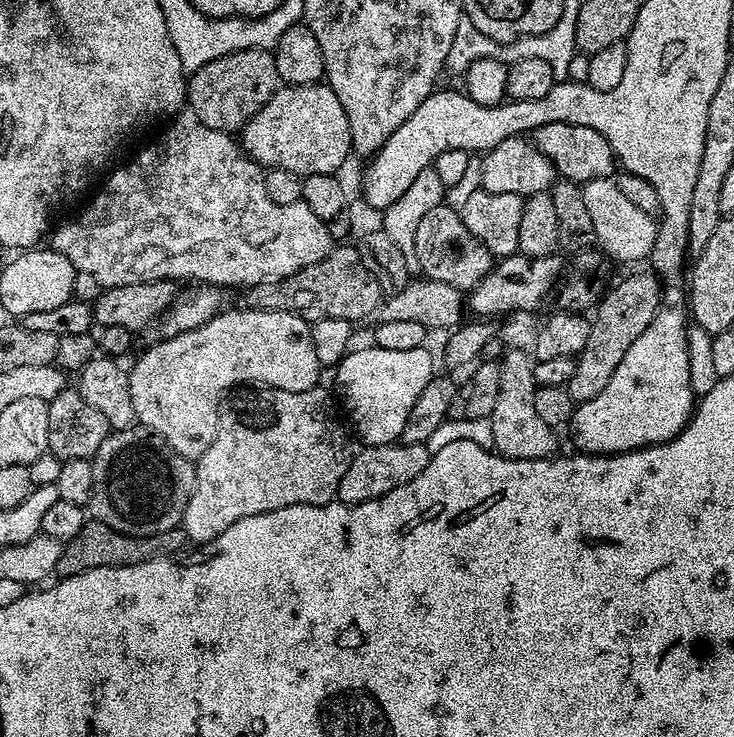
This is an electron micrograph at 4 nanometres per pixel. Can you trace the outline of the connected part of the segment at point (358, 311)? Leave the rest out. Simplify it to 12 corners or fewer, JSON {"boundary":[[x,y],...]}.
{"boundary":[[359,247],[253,284],[243,303],[367,321],[382,293]]}

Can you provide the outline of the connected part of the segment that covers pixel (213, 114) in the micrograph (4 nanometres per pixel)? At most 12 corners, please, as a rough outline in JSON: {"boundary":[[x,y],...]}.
{"boundary":[[238,50],[187,77],[187,107],[236,134],[281,87],[275,55]]}

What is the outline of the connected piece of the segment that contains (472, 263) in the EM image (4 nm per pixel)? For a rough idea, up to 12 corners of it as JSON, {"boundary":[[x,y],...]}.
{"boundary":[[448,203],[418,222],[419,271],[468,292],[493,255]]}

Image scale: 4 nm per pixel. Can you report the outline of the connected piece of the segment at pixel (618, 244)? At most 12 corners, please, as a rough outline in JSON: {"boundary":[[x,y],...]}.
{"boundary":[[615,179],[583,185],[596,244],[624,264],[647,261],[657,221]]}

